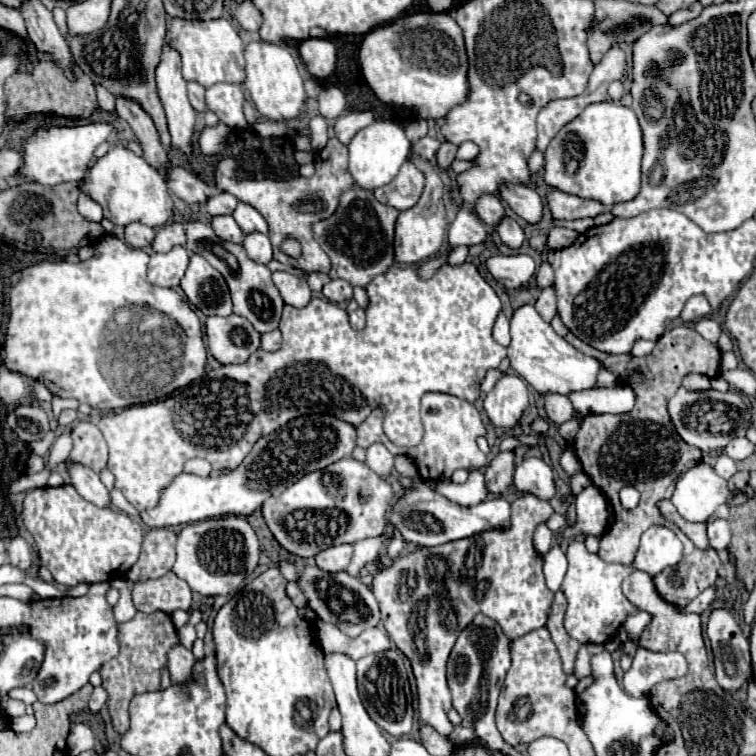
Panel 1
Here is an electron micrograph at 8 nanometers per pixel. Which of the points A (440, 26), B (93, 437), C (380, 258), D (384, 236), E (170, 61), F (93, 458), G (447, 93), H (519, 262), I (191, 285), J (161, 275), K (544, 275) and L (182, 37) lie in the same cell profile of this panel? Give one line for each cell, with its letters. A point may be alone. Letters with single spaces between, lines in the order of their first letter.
A G
B F
C D
E
H
I
J
K
L

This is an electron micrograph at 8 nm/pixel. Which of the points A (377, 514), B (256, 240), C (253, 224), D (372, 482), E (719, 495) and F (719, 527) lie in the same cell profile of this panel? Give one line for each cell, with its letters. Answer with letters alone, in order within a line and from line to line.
A D
B
C
E
F

